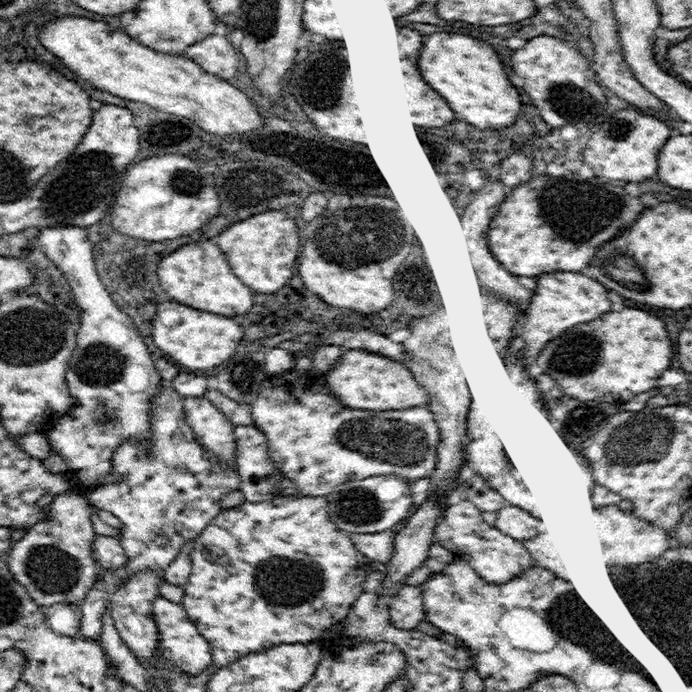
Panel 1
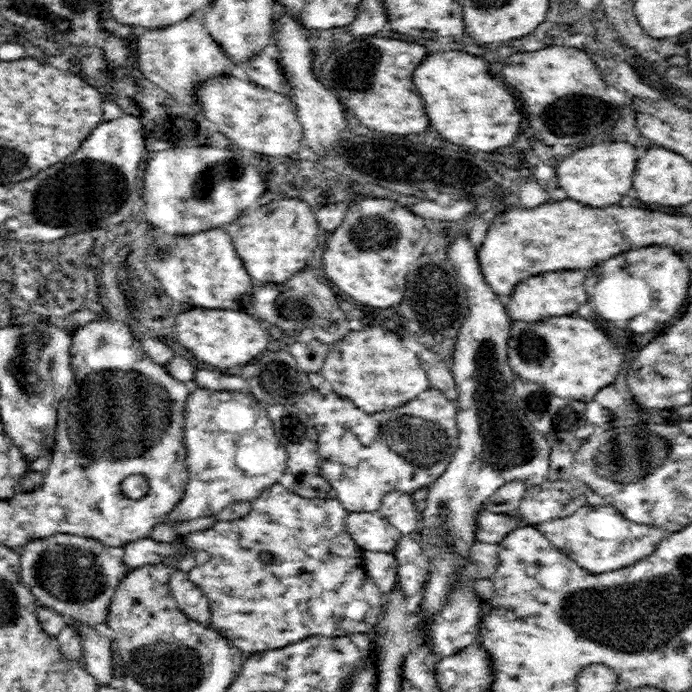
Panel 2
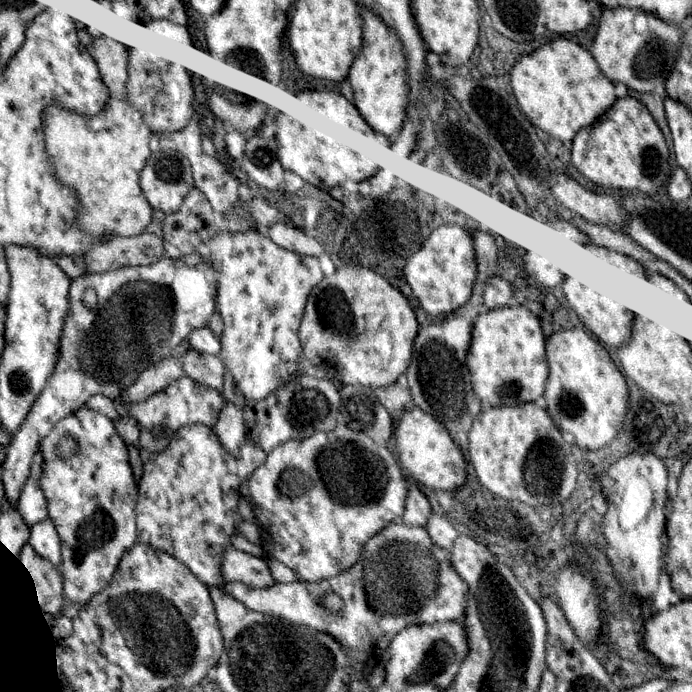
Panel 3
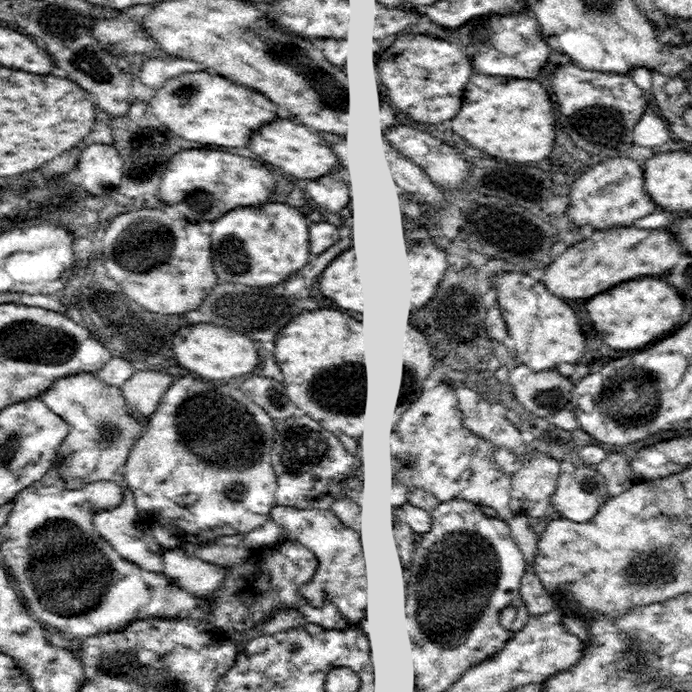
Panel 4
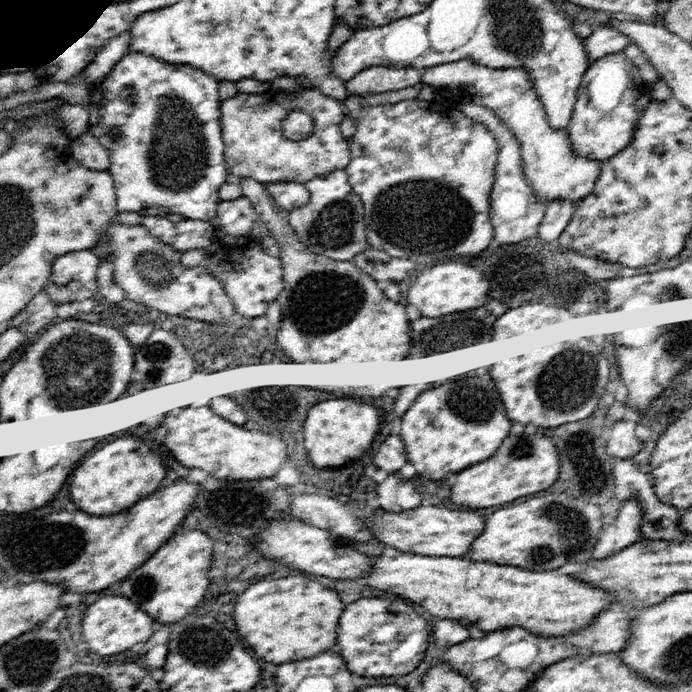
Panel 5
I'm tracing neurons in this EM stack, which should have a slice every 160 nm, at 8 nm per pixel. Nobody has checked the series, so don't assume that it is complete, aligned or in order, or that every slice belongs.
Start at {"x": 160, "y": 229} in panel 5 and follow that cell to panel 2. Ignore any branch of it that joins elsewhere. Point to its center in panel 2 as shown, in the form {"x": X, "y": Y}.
{"x": 364, "y": 455}

